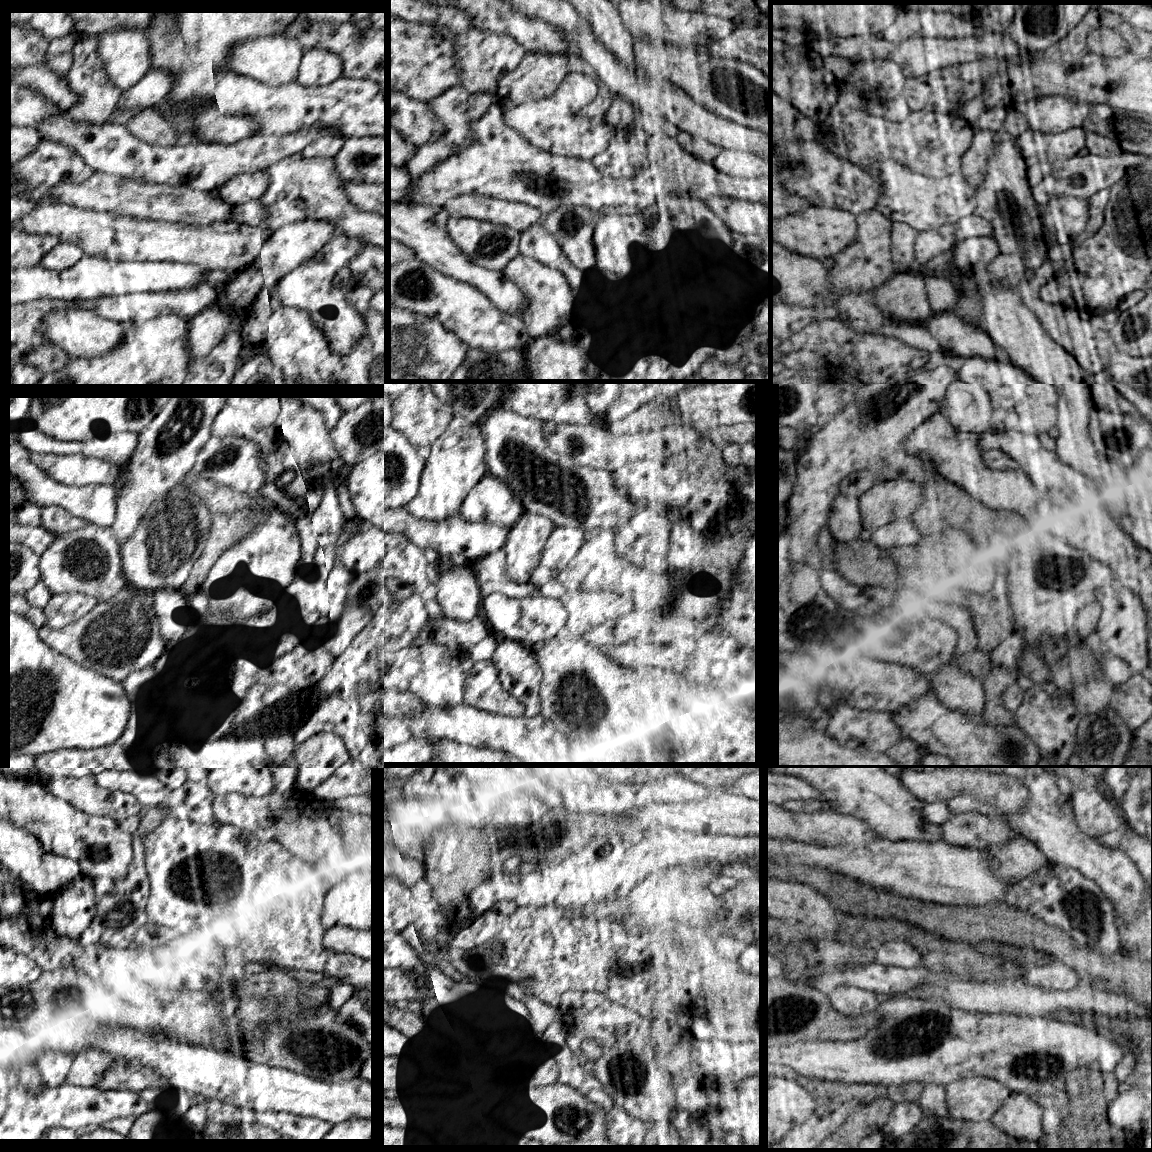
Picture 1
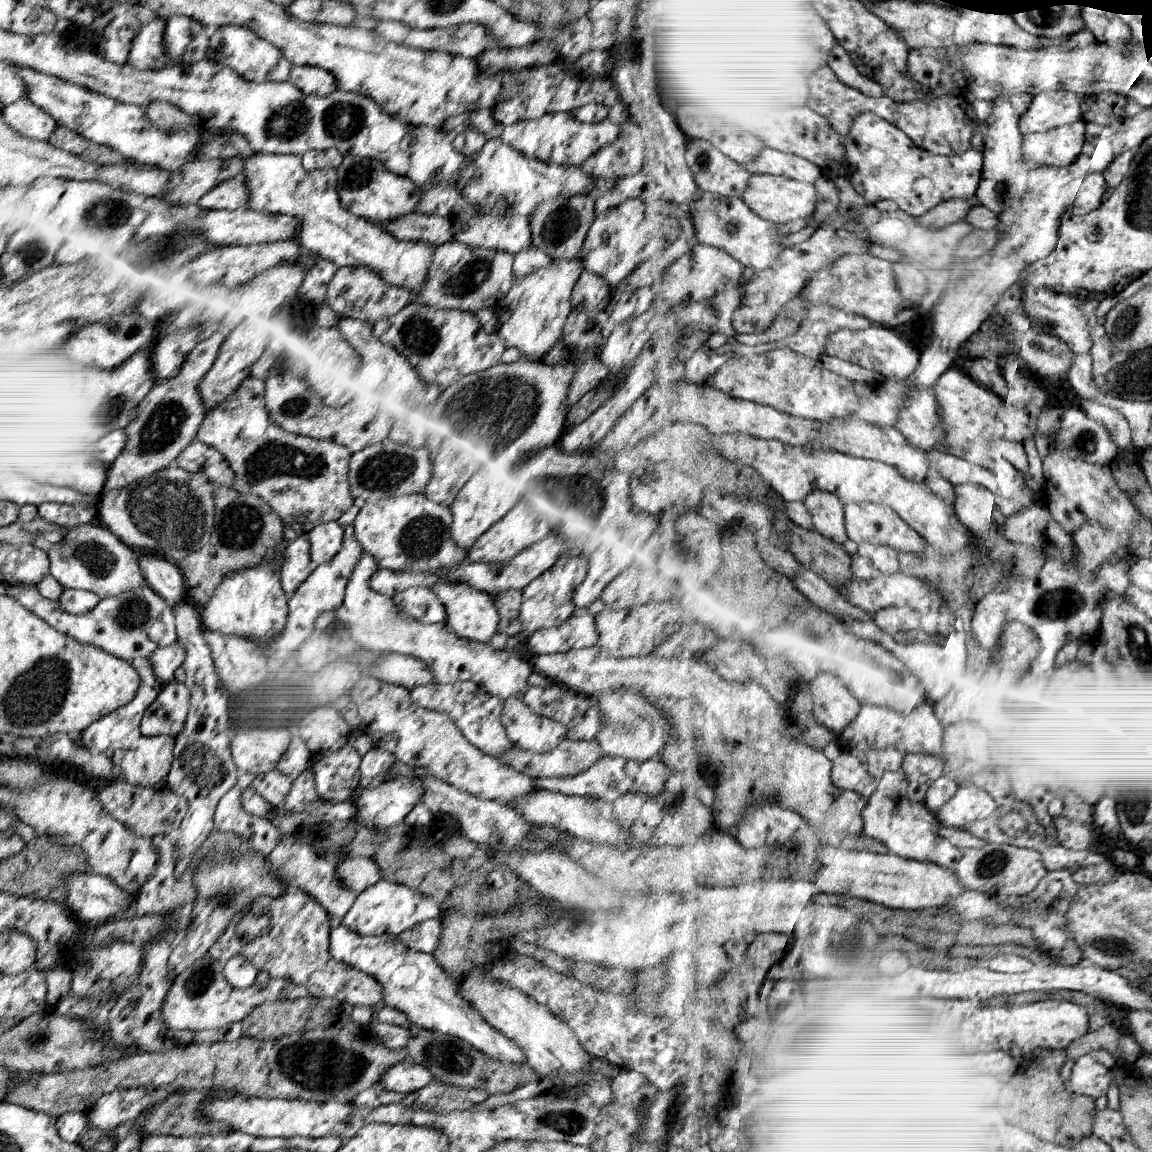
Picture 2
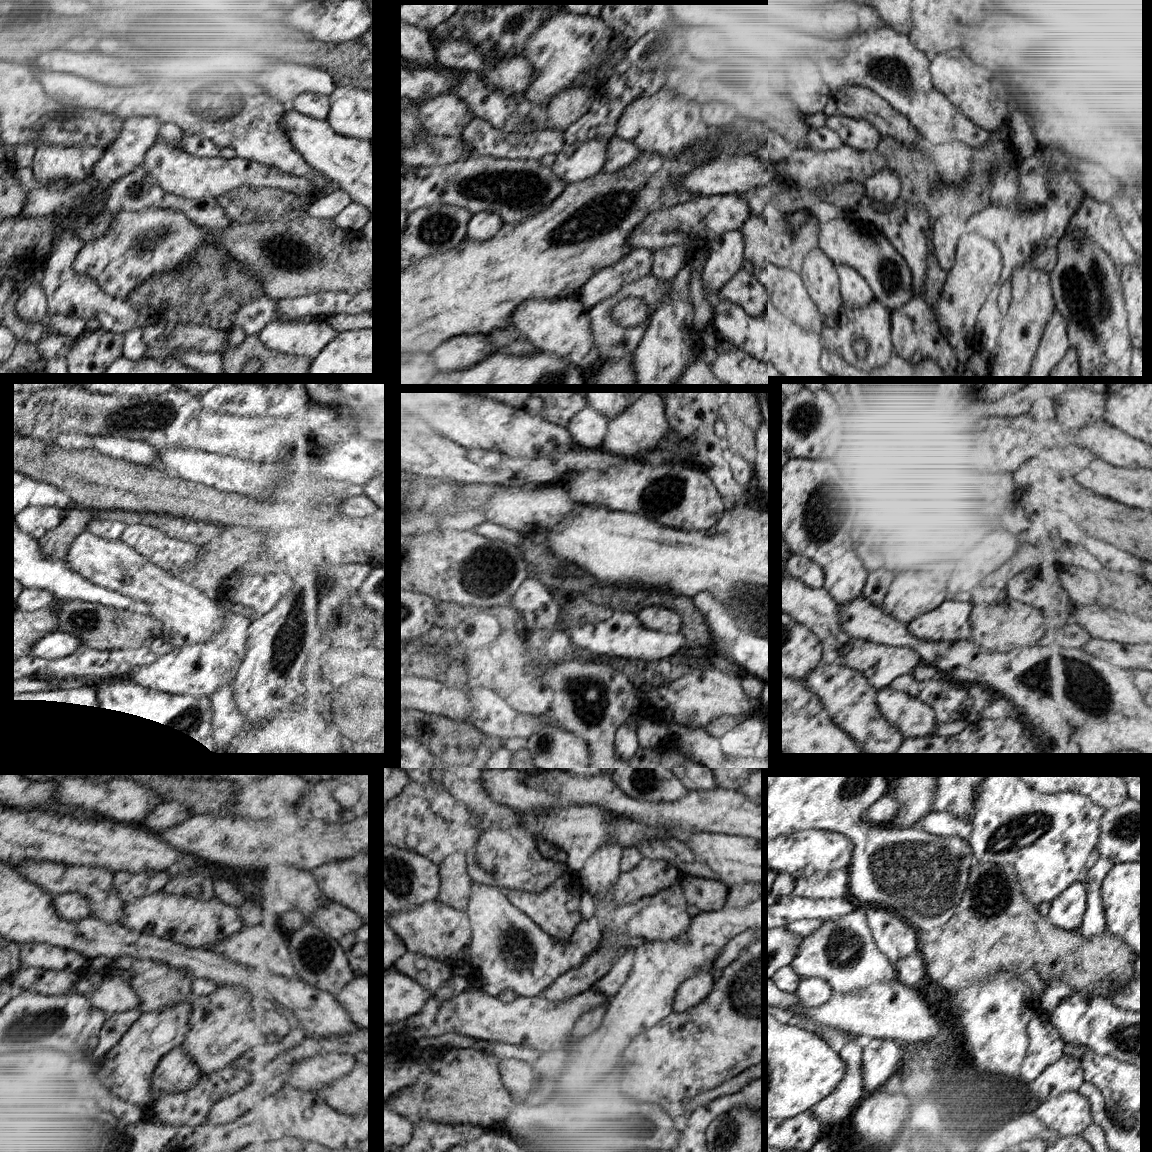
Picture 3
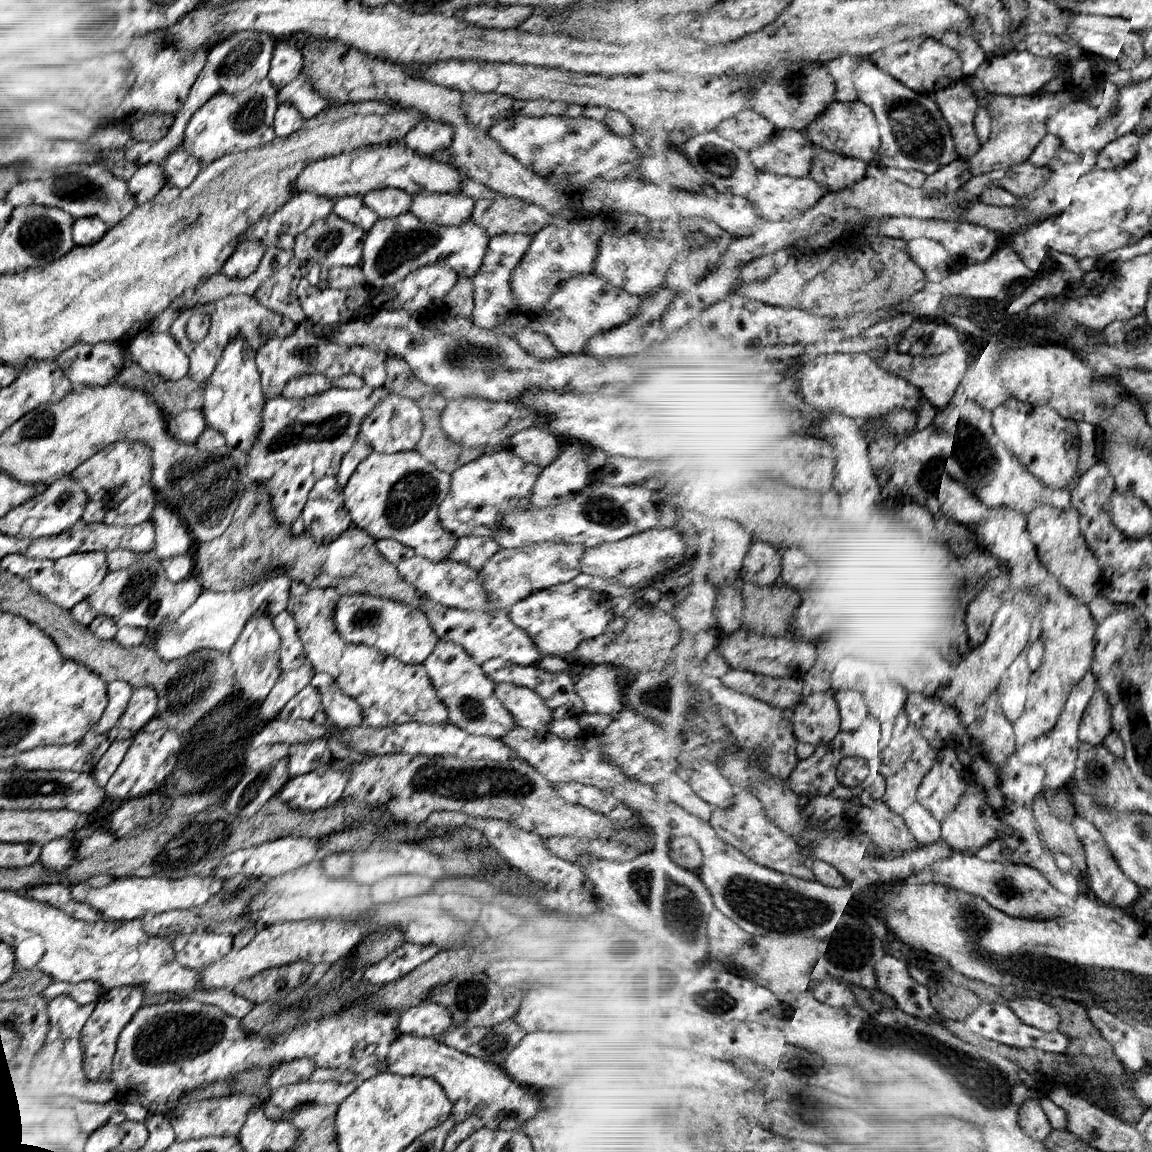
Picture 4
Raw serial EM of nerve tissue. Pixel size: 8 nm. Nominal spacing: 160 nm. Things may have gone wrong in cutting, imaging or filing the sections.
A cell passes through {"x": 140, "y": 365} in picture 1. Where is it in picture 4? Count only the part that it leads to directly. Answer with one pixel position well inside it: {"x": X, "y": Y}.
{"x": 208, "y": 489}

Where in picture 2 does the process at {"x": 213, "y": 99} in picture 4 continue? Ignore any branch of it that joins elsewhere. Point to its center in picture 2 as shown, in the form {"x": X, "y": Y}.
{"x": 277, "y": 184}

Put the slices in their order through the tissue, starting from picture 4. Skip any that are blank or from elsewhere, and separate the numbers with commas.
4, 3, 2, 1

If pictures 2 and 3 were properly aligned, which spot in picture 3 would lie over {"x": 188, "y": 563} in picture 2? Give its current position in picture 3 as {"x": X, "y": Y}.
{"x": 930, "y": 939}

